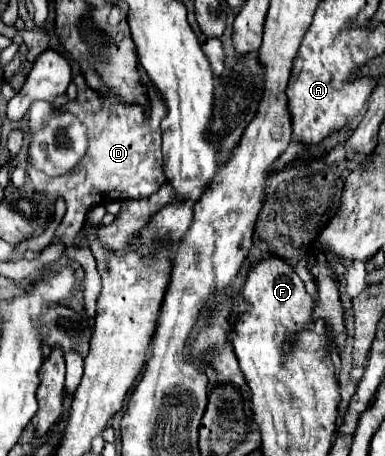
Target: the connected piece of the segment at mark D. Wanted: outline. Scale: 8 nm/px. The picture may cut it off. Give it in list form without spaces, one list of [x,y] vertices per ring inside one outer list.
[[[139,65],[141,83],[147,87],[149,95],[149,115],[141,105],[129,105],[119,99],[105,99],[95,89],[87,87],[81,73],[73,79],[77,85],[77,99],[63,105],[61,111],[75,113],[79,121],[83,121],[87,135],[89,135],[89,149],[87,157],[79,163],[79,169],[75,173],[67,173],[63,177],[47,177],[43,173],[35,173],[33,165],[27,161],[29,179],[35,185],[35,191],[45,195],[49,201],[49,207],[54,209],[57,198],[63,197],[67,211],[55,229],[55,235],[51,243],[63,243],[65,251],[69,245],[73,245],[75,237],[83,229],[85,217],[91,211],[91,205],[105,205],[109,201],[127,201],[127,199],[147,199],[151,193],[157,193],[159,187],[165,183],[163,177],[163,157],[159,153],[161,145],[161,119],[167,109],[163,109],[163,101],[159,101],[159,93],[155,93],[155,87],[151,85],[151,79],[147,73],[143,73],[143,67]]]

